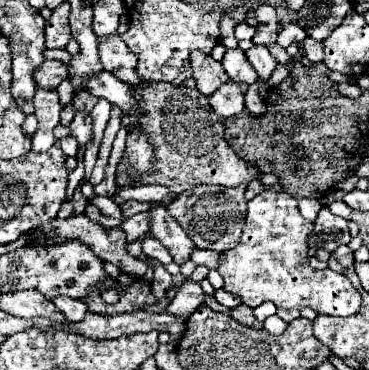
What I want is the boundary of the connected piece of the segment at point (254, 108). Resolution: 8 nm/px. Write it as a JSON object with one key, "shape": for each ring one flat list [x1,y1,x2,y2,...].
{"shape":[[257,80,249,90,247,90,247,94,245,94,245,108,247,108,247,112,249,114,263,114,265,112,265,106,263,106,263,100,259,98,259,94,257,94,257,88,259,88,259,84,263,84,261,80]]}

